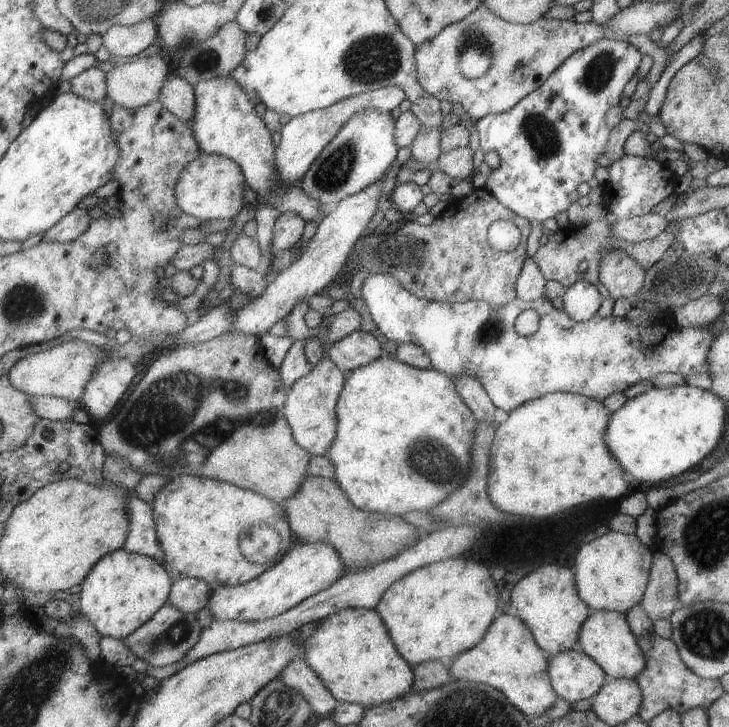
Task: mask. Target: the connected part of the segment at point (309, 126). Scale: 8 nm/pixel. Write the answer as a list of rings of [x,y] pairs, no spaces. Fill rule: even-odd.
[[[390,85],[375,91],[366,91],[359,95],[346,97],[344,100],[335,102],[329,107],[291,118],[287,124],[282,126],[281,141],[275,148],[276,168],[277,173],[281,176],[281,181],[286,186],[300,184],[316,157],[355,114],[363,113],[369,109],[390,113],[394,108],[398,108],[400,103],[406,98],[404,90],[399,86]]]

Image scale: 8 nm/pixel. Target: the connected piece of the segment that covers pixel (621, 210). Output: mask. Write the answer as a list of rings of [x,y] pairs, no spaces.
[[[623,154],[609,166],[609,181],[604,185],[604,205],[618,218],[629,219],[645,215],[670,196],[677,182],[678,177],[674,176],[667,164],[651,158]]]

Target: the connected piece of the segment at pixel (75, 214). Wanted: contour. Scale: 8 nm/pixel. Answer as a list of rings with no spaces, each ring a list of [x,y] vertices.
[[[76,207],[66,214],[64,218],[61,218],[60,222],[52,225],[44,233],[41,242],[72,242],[90,226],[93,220],[90,218],[88,210]]]

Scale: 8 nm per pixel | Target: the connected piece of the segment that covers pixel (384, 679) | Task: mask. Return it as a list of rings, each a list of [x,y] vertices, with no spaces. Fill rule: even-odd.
[[[376,609],[337,610],[319,621],[316,630],[303,642],[304,660],[338,702],[370,708],[414,690],[413,666],[396,650]]]

